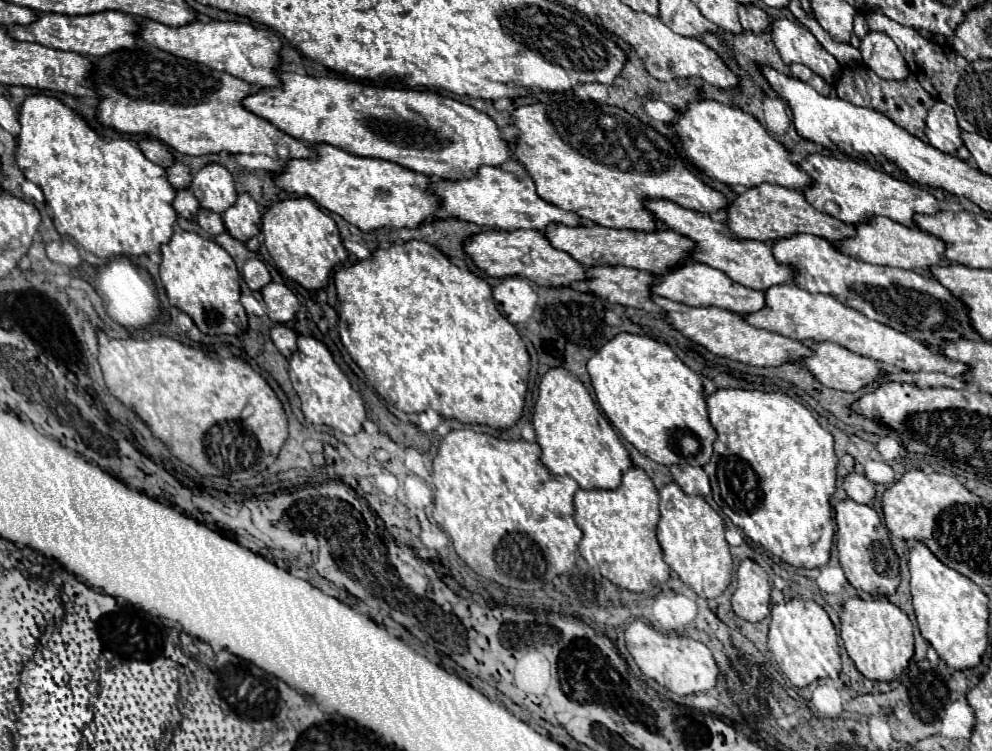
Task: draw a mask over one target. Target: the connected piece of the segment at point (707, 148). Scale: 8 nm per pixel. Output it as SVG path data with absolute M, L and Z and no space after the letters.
M712 99L694 101L672 127L676 129L690 161L708 177L726 185L752 189L762 183L774 183L796 191L804 191L812 185L808 173L790 159L790 151L768 135L766 127L762 127L754 115L744 113L740 107L730 107Z

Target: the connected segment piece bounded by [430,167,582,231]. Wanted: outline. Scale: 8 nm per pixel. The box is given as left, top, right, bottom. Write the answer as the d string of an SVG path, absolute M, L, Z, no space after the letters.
M482 167L478 175L472 179L436 181L430 185L430 191L442 197L442 209L446 209L452 217L500 231L516 231L516 229L544 231L552 223L568 227L582 225L582 219L576 213L564 211L538 197L536 185L530 177L516 177L514 173L506 173L500 167Z

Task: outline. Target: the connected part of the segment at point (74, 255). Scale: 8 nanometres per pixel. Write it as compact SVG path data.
M68 239L48 243L48 245L46 245L46 255L48 255L50 261L62 263L62 265L68 265L68 267L78 267L78 265L82 263L78 249L76 249L74 243L68 241Z

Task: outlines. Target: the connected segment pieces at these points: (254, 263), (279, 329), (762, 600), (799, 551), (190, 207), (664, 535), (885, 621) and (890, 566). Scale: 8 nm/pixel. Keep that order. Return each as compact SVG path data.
M248 259L244 269L242 269L242 277L246 281L246 285L252 291L262 289L266 283L270 283L270 273L266 269L266 265L260 259Z
M274 325L272 329L270 329L270 337L272 337L272 341L274 341L274 345L278 347L278 351L284 355L284 357L290 357L290 353L296 349L296 339L298 339L298 335L290 329L290 327L286 327L286 325Z
M744 559L736 573L736 591L732 609L740 619L750 623L762 621L770 613L770 577L752 559Z
M718 389L706 403L718 437L704 471L718 507L746 537L792 567L826 565L834 541L830 497L838 465L832 435L786 393Z
M180 189L174 197L174 209L180 217L186 217L186 219L196 219L196 213L198 213L198 199L190 193L190 189Z
M668 483L660 489L658 543L664 561L698 597L718 597L730 585L732 557L724 539L724 519L702 497L686 495L676 483Z
M852 597L842 605L840 623L840 637L844 647L864 677L892 681L902 675L914 655L914 639L912 623L898 605L890 603L886 597L876 597L870 601Z
M852 499L840 501L836 507L836 547L840 565L846 573L846 579L856 587L870 595L892 595L900 583L898 573L898 555L890 543L890 531L882 525L878 513L868 507L860 505Z

